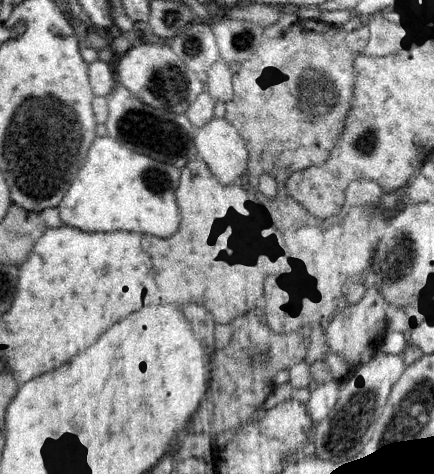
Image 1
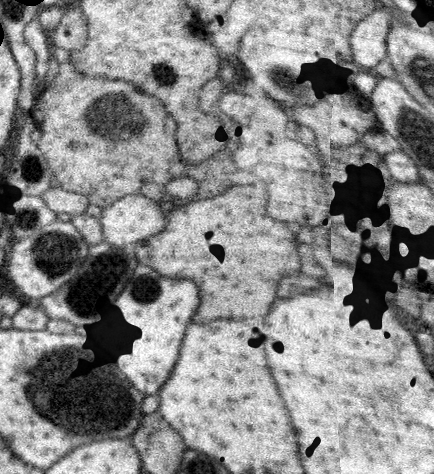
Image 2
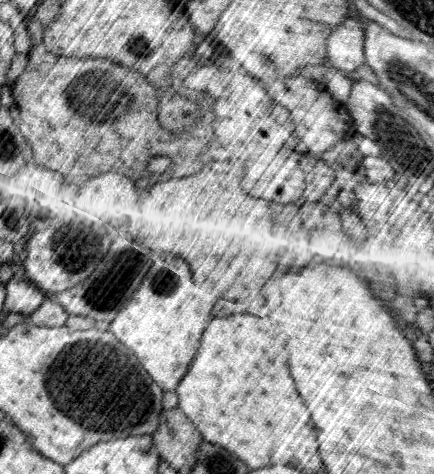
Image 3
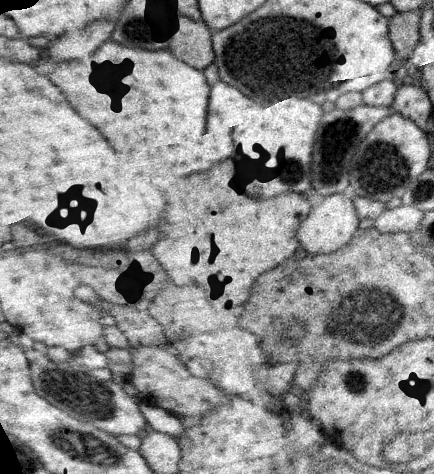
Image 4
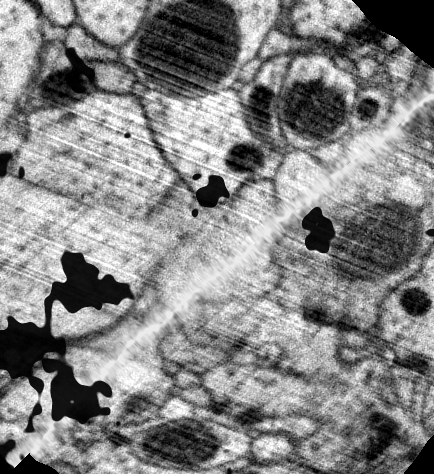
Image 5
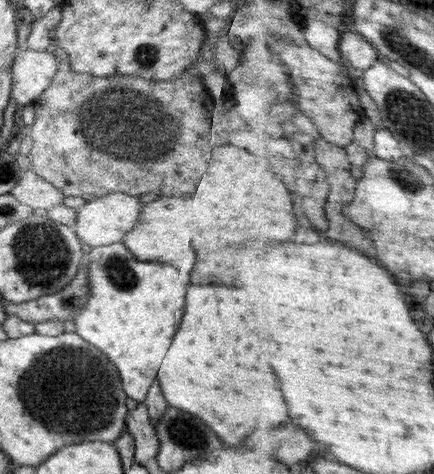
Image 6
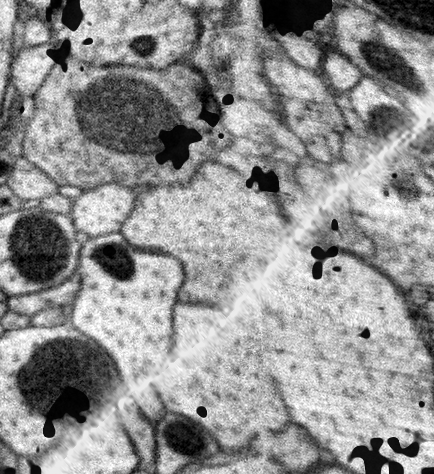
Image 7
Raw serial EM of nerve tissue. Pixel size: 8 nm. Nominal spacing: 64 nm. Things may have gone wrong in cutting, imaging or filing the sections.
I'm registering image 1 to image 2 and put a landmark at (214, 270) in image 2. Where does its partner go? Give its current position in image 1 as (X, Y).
(197, 240)

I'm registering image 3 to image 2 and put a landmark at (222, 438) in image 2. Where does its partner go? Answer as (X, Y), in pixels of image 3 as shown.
(244, 434)

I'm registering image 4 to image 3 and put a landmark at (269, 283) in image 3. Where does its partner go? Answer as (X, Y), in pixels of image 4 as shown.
(159, 206)

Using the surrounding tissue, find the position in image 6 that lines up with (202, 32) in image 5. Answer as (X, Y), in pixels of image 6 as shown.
(52, 389)

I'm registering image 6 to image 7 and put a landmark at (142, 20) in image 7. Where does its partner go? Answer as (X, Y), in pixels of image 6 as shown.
(143, 29)

